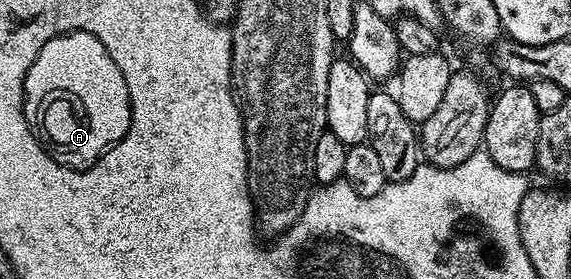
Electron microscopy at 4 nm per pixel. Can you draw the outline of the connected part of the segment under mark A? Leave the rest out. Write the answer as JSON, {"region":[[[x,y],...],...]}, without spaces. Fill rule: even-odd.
{"region":[[[87,32],[54,36],[36,54],[22,84],[26,120],[50,157],[65,168],[92,167],[130,129],[128,82],[104,42]]]}

